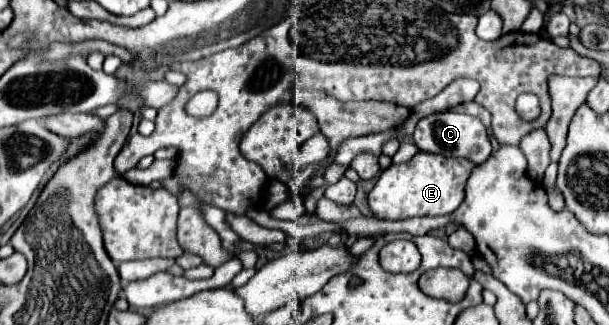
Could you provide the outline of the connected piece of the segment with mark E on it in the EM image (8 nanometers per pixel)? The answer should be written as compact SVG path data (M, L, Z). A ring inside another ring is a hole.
M418 152L410 162L392 164L376 180L368 194L368 206L374 218L406 220L414 216L446 216L464 200L464 184L474 164L460 158L440 158L438 154Z

